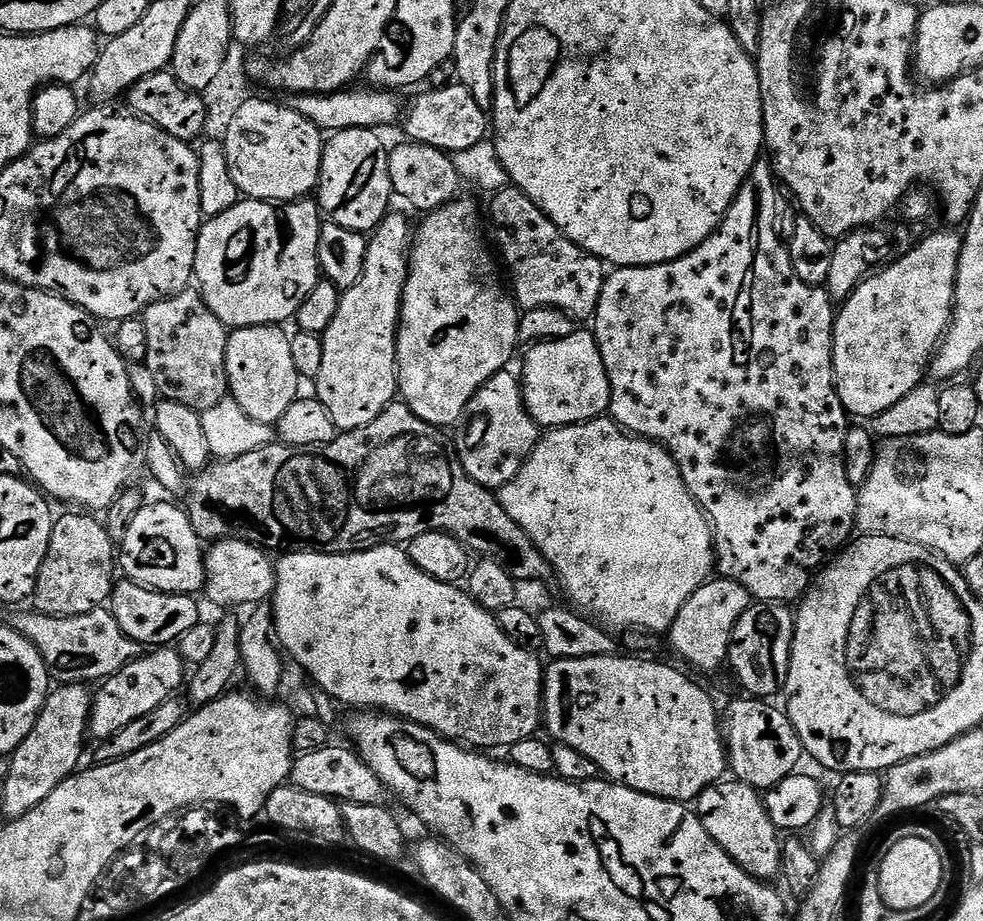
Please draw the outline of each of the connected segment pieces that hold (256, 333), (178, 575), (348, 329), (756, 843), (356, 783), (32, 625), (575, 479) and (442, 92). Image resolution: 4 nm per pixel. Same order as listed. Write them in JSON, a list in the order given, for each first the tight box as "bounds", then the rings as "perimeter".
[{"bounds":[226,324,302,426],"perimeter":[[[267,324],[266,326],[254,326],[253,328],[237,328],[229,331],[228,345],[226,346],[226,374],[228,375],[228,391],[231,399],[238,402],[238,406],[242,406],[242,410],[246,410],[246,414],[250,414],[250,418],[254,418],[254,422],[266,422],[273,426],[279,425],[282,414],[286,414],[286,410],[290,410],[290,406],[301,395],[300,384],[302,378],[298,374],[298,370],[294,370],[294,357],[290,355],[290,336],[289,333],[280,326]]]},{"bounds":[118,503,205,594],"perimeter":[[[145,503],[144,507],[134,514],[126,530],[124,540],[118,544],[118,564],[124,567],[123,575],[147,588],[159,592],[179,592],[181,594],[196,594],[204,587],[204,557],[205,549],[198,534],[194,534],[194,526],[190,526],[187,511],[183,507],[175,508],[172,504]]]},{"bounds":[314,216,413,432],"perimeter":[[[385,216],[368,236],[362,278],[352,288],[343,289],[338,314],[334,314],[334,322],[322,334],[322,370],[318,370],[314,381],[314,396],[330,410],[330,418],[340,432],[370,426],[397,399],[396,331],[400,329],[400,307],[413,235],[413,225],[408,225],[406,217]]]},{"bounds":[694,778,782,882],"perimeter":[[[725,778],[702,790],[694,802],[694,811],[702,826],[706,826],[706,834],[752,877],[768,882],[779,875],[782,842],[774,822],[770,822],[770,814],[766,814],[764,797],[757,789],[741,780]]]},{"bounds":[291,746,390,806],"perimeter":[[[329,746],[313,752],[299,753],[292,762],[291,783],[297,788],[306,790],[306,794],[325,796],[340,804],[362,806],[384,804],[390,796],[388,789],[378,778],[378,774],[370,770],[370,766],[360,757],[360,753],[351,747],[348,748]]]},{"bounds":[11,608,142,685],"perimeter":[[[95,608],[90,614],[77,616],[47,616],[35,610],[20,612],[13,620],[11,627],[18,629],[23,636],[42,654],[53,681],[61,685],[91,685],[91,680],[103,682],[110,679],[122,666],[131,660],[137,660],[142,654],[142,645],[134,642],[118,626],[114,614],[107,608]]]},{"bounds":[498,418,716,633],"perimeter":[[[611,418],[545,431],[522,470],[498,495],[502,510],[522,526],[551,562],[571,603],[581,613],[605,625],[613,624],[608,625],[613,629],[667,633],[678,610],[686,606],[686,598],[713,575],[716,545],[712,525],[682,482],[672,453],[654,440],[625,432]]]},{"bounds":[402,82,490,154],"perimeter":[[[452,82],[449,88],[436,88],[433,92],[422,93],[413,102],[412,109],[409,112],[407,109],[402,128],[408,131],[407,139],[409,141],[434,146],[438,150],[451,154],[460,150],[468,150],[475,143],[485,140],[490,132],[490,116],[485,108],[478,106],[478,102],[474,102],[474,94],[470,94],[470,90],[463,88],[459,82]]]}]

